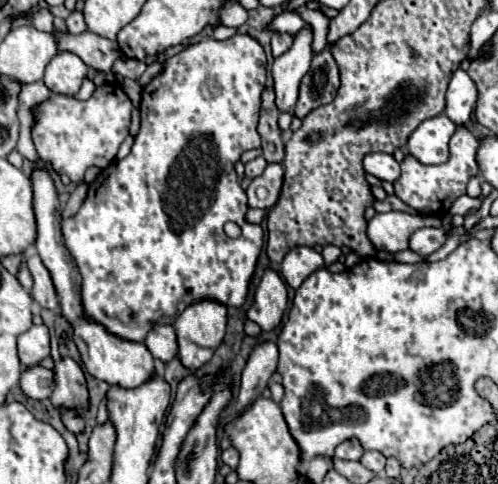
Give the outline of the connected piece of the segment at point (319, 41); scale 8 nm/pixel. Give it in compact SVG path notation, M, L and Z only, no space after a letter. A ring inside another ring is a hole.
M305 6L299 8L301 16L311 24L313 31L312 50L314 53L319 53L325 46L329 46L327 42L327 32L329 32L329 18L319 12L319 10L309 10Z

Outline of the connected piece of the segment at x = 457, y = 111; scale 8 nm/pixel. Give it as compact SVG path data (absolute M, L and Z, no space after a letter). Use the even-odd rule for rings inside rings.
M457 70L447 86L445 92L445 110L443 114L455 122L457 126L463 126L469 122L471 112L475 108L477 102L477 88L475 82L469 78L469 74L465 70Z

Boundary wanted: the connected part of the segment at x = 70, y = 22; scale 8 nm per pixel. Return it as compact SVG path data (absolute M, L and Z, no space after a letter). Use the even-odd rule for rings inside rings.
M73 10L71 16L69 16L65 22L67 22L67 30L69 30L71 34L83 34L83 32L87 30L87 24L85 24L83 14L81 14L79 10Z

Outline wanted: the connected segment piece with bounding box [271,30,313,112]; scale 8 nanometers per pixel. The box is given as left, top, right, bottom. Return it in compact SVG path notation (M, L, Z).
M301 30L295 36L291 50L275 58L271 76L275 88L275 106L279 108L279 112L289 112L295 108L299 82L307 74L311 58L311 30Z

